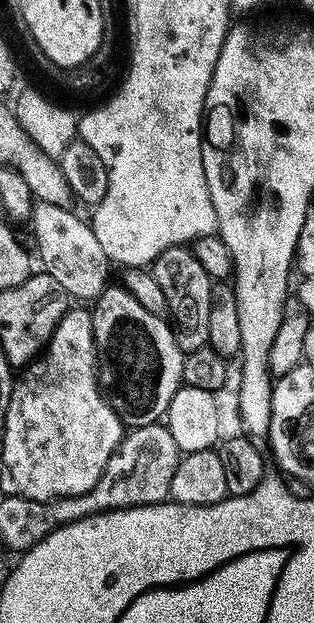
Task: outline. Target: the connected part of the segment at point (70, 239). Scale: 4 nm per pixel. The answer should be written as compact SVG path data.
M41 202L35 203L33 226L34 236L38 239L38 252L42 255L43 266L46 267L43 268L45 275L60 282L67 296L75 301L97 302L111 283L112 265L104 254L104 246L100 246L100 238L96 238L93 227L87 221L85 224L70 208Z

